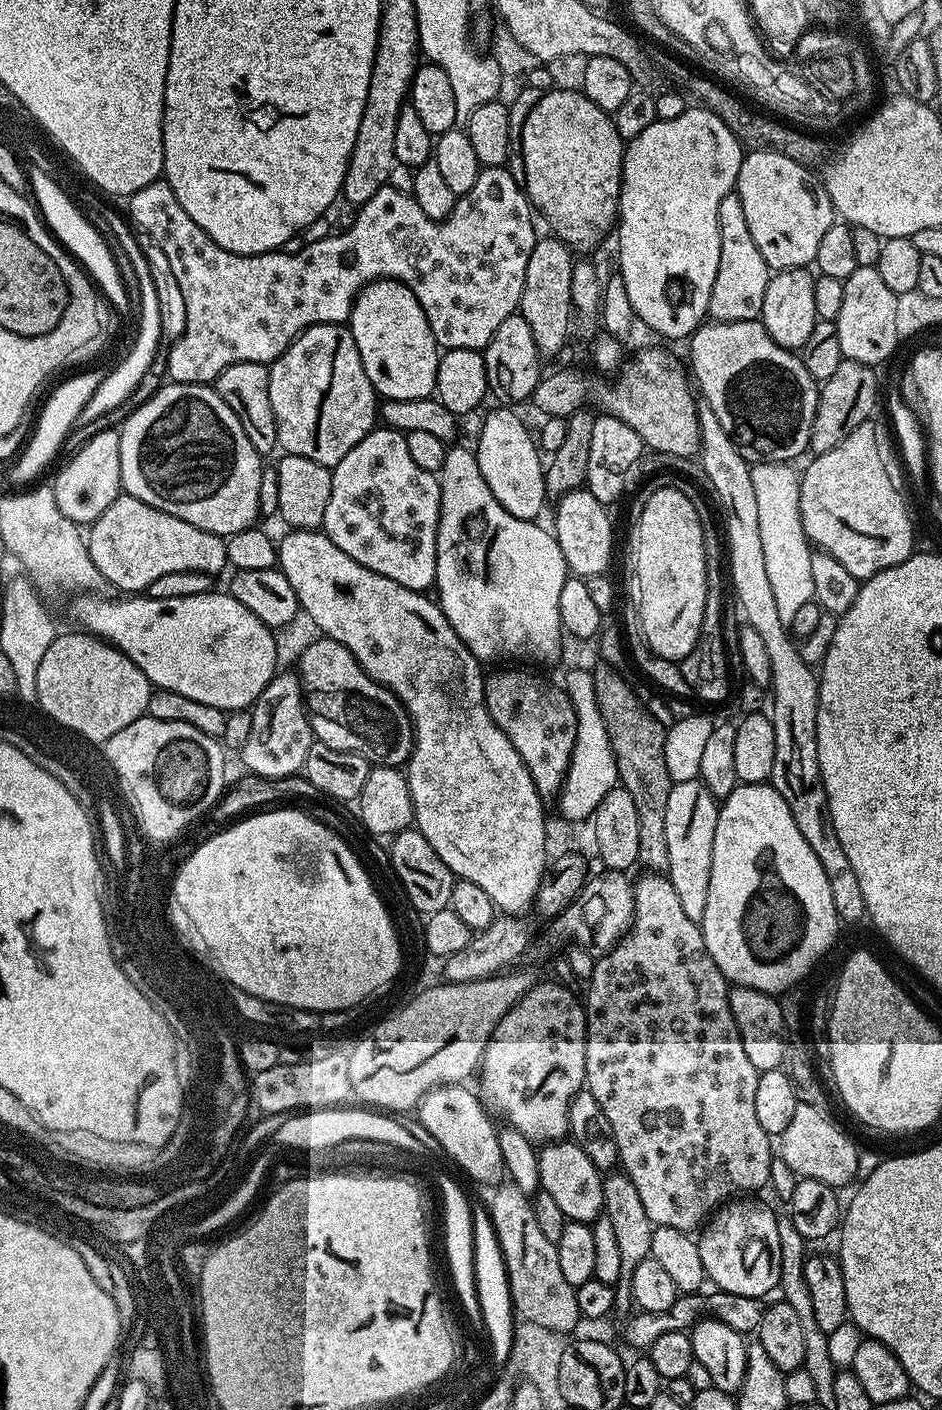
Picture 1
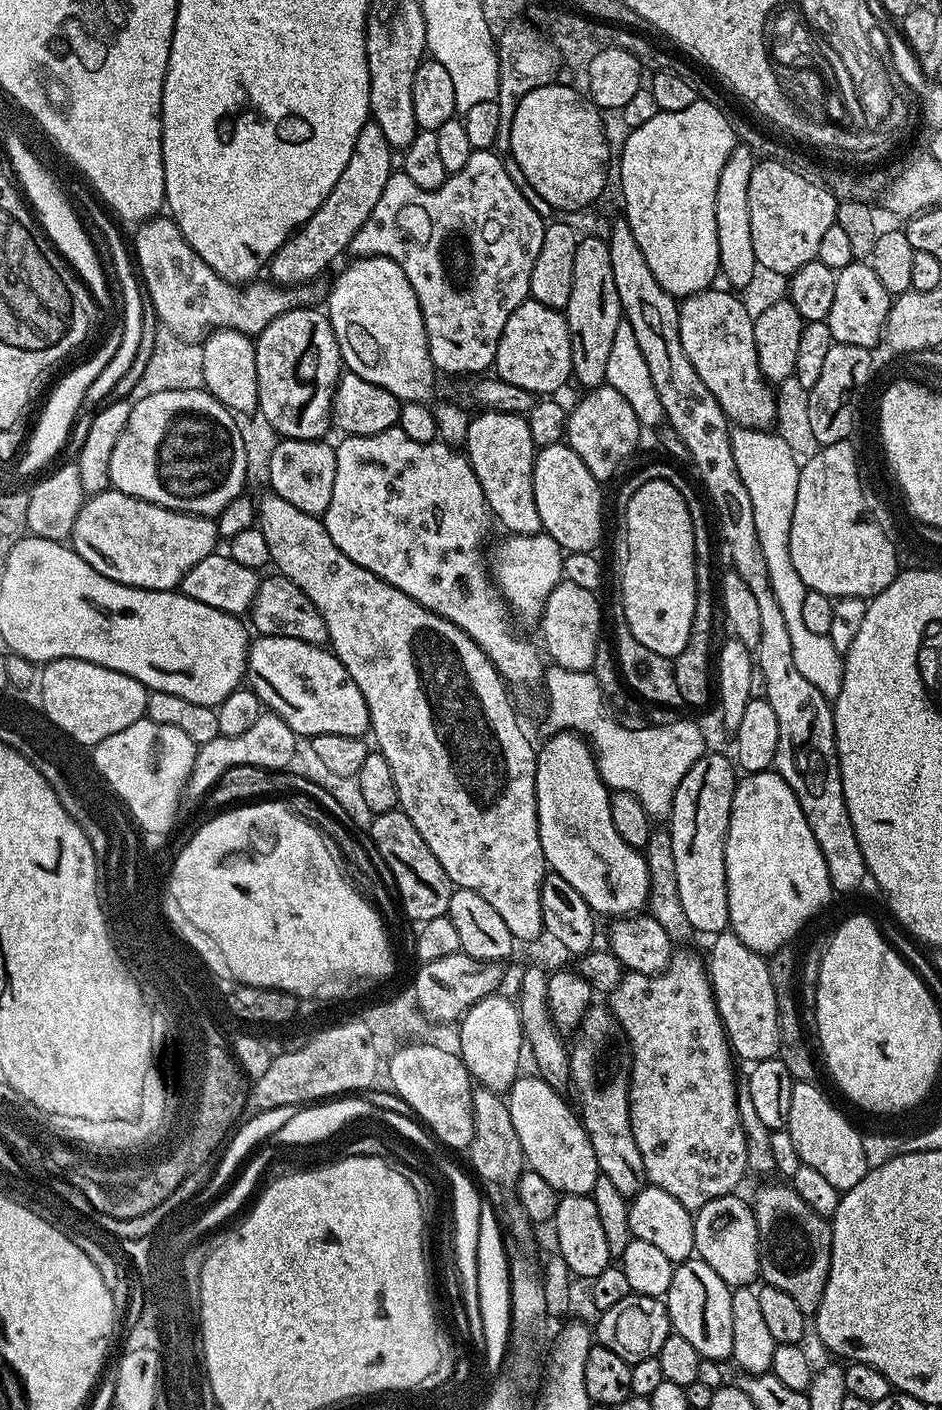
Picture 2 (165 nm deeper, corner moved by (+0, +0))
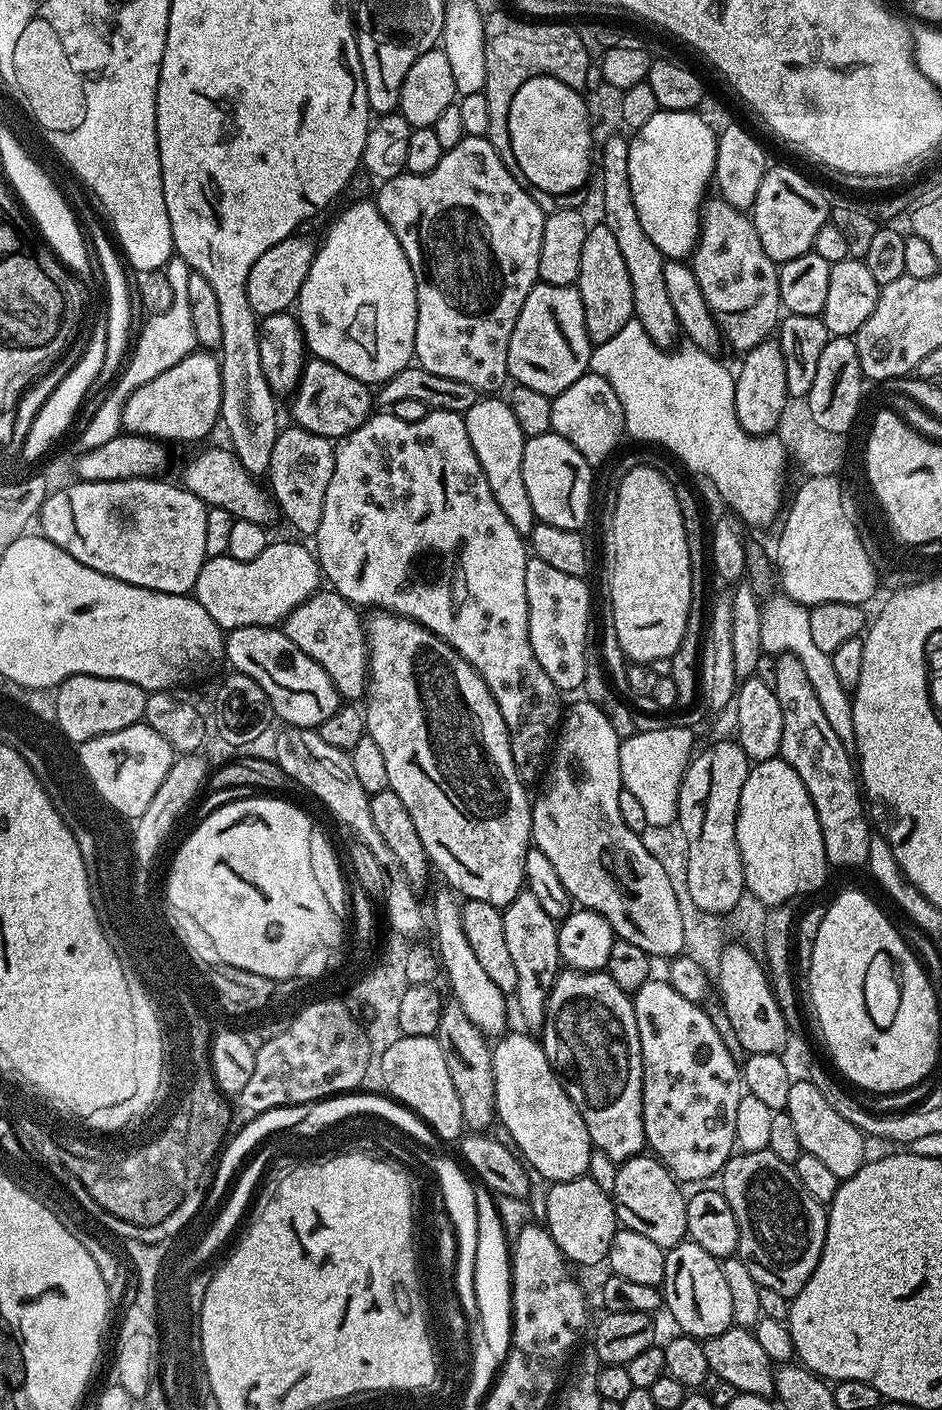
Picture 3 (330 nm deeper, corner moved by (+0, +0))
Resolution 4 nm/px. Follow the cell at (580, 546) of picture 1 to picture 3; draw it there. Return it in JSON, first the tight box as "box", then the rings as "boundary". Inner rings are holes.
{"box":[522,432,593,531],"boundary":[[[547,432],[546,434],[538,434],[537,436],[529,436],[524,441],[524,449],[522,450],[522,482],[526,482],[526,494],[530,494],[530,506],[534,506],[534,514],[537,521],[541,524],[549,524],[550,526],[562,526],[562,530],[581,531],[588,520],[588,515],[592,512],[592,472],[593,465],[586,462],[586,458],[582,458],[582,454],[578,454],[578,450],[574,450],[574,446],[570,446],[570,442],[566,442],[566,438],[562,438],[556,432]]]}

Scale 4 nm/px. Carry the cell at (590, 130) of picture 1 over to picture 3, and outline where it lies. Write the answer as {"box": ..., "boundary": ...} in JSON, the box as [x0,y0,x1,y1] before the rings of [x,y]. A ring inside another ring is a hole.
{"box":[509,76,594,196],"boundary":[[[534,76],[523,82],[518,87],[514,100],[510,102],[509,132],[510,146],[517,159],[519,175],[535,191],[548,191],[552,195],[560,196],[567,192],[581,191],[589,183],[588,175],[591,172],[593,175],[594,172],[594,139],[592,121],[588,115],[588,101],[579,91],[571,89],[552,76]]]}

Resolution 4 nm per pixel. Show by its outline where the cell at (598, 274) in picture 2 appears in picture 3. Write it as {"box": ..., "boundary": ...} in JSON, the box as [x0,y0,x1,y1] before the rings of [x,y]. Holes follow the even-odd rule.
{"box":[575,223,634,345],"boundary":[[[603,223],[588,229],[586,242],[582,242],[582,270],[578,270],[575,287],[580,289],[582,314],[586,314],[586,334],[593,345],[614,338],[626,322],[634,318],[634,286],[630,286],[630,273],[618,250],[614,233]]]}

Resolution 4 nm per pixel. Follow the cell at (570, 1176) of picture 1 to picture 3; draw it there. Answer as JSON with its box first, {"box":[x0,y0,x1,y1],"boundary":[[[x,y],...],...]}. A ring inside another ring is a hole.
{"box":[491,1031,593,1182],"boundary":[[[509,1031],[491,1045],[499,1123],[504,1123],[507,1139],[537,1177],[545,1176],[548,1182],[583,1177],[593,1151],[586,1122],[582,1122],[582,1114],[578,1114],[574,1102],[556,1077],[556,1070],[550,1066],[543,1043],[532,1037],[535,1035],[519,1031]]]}

